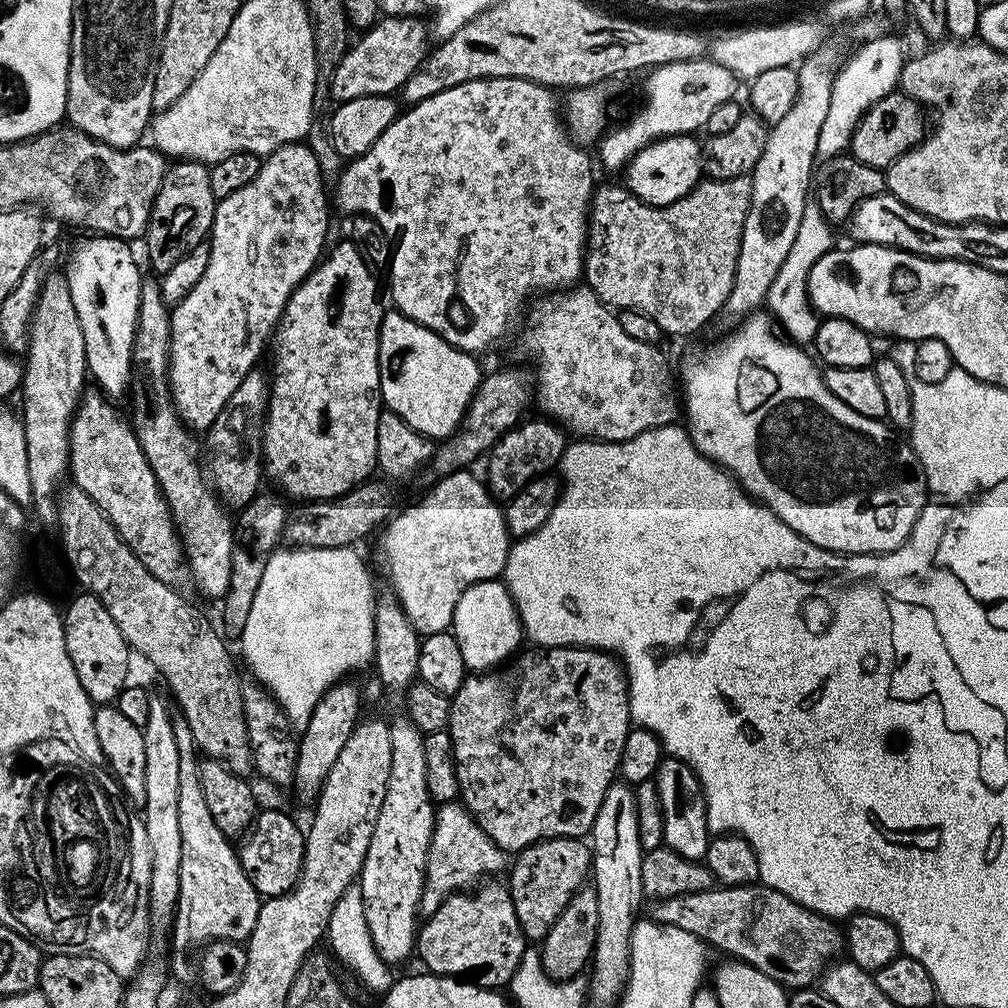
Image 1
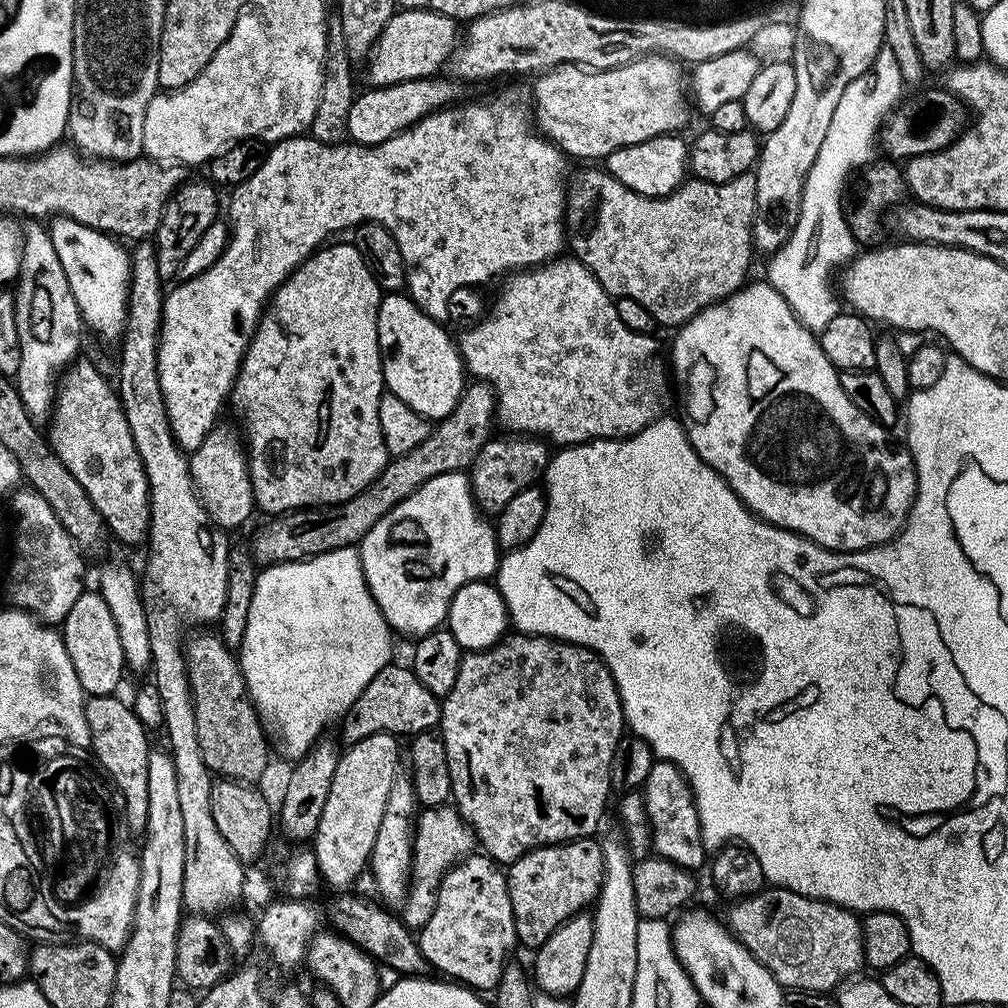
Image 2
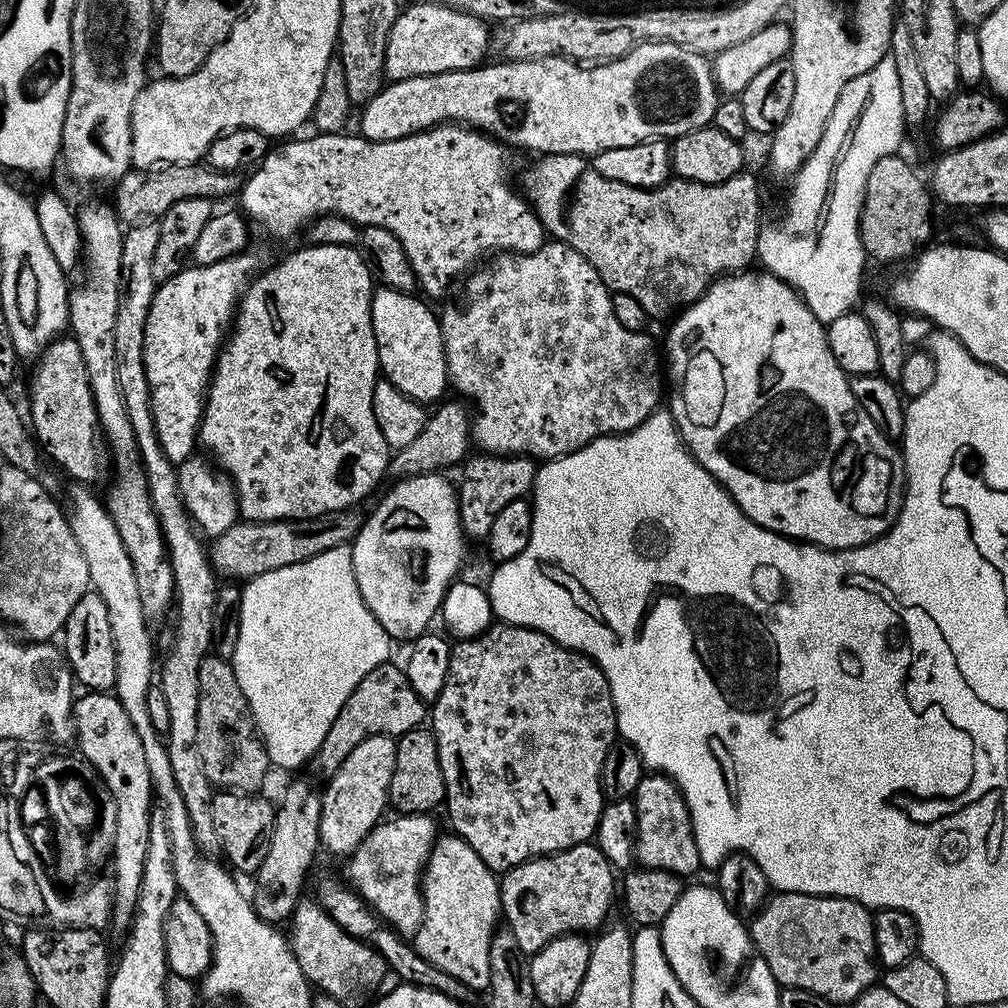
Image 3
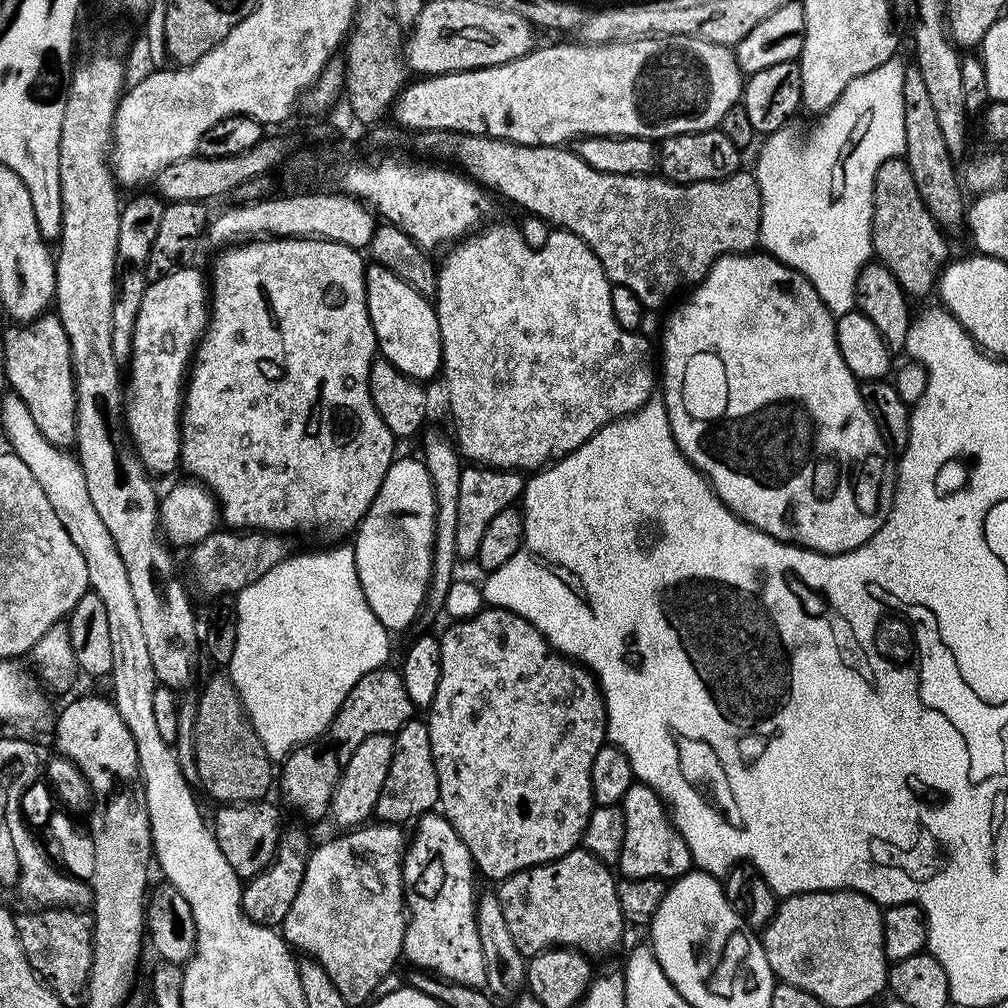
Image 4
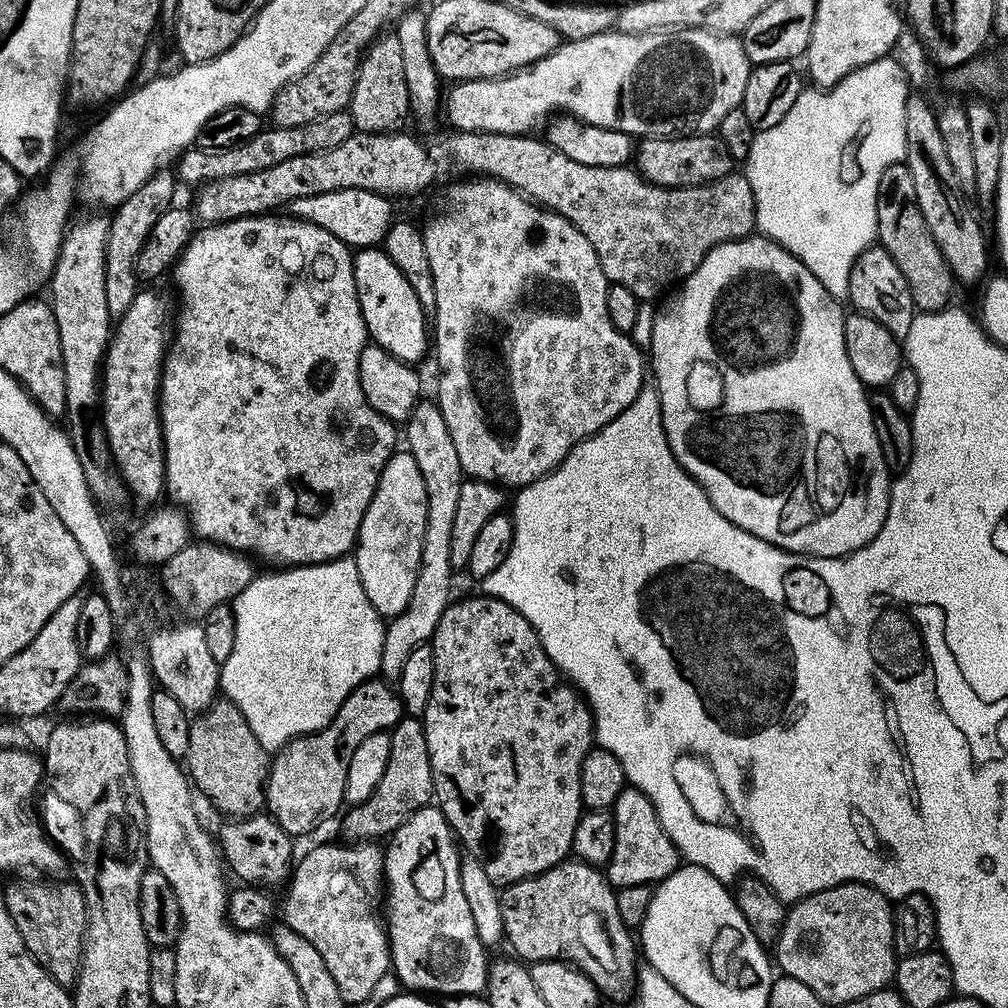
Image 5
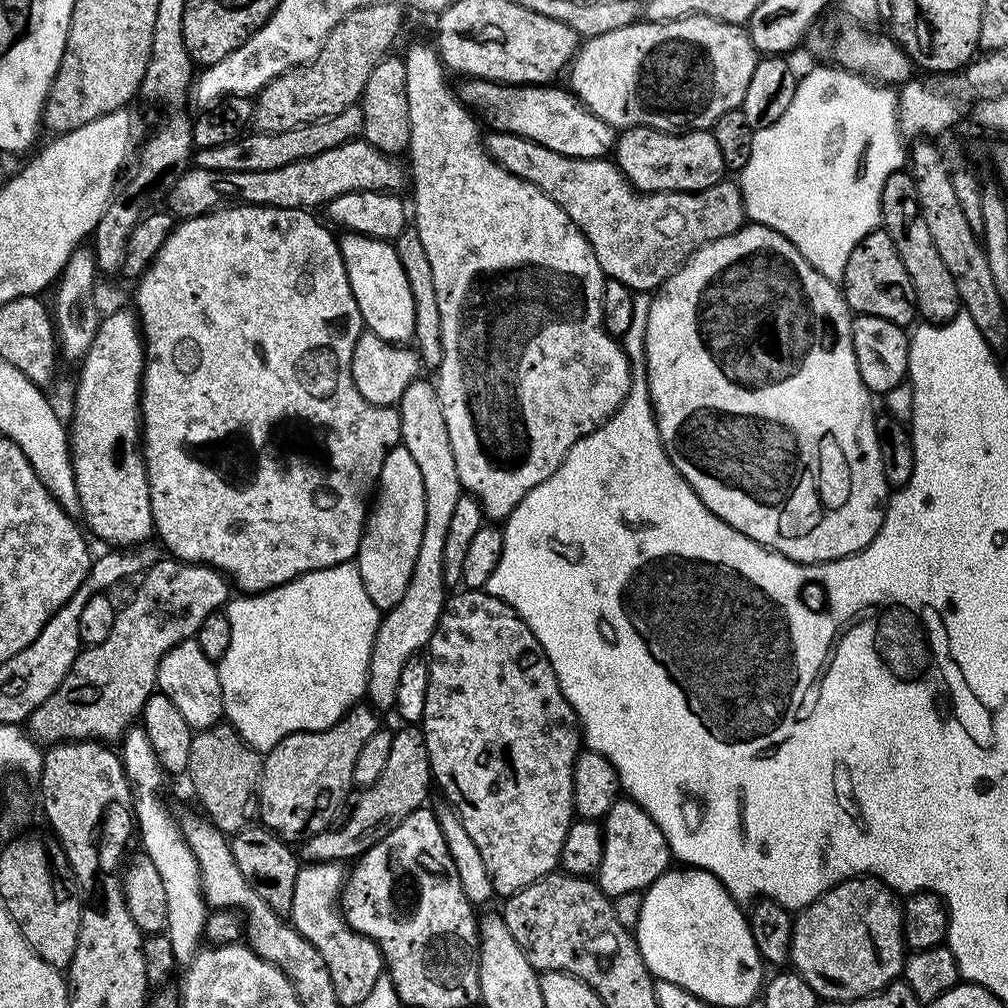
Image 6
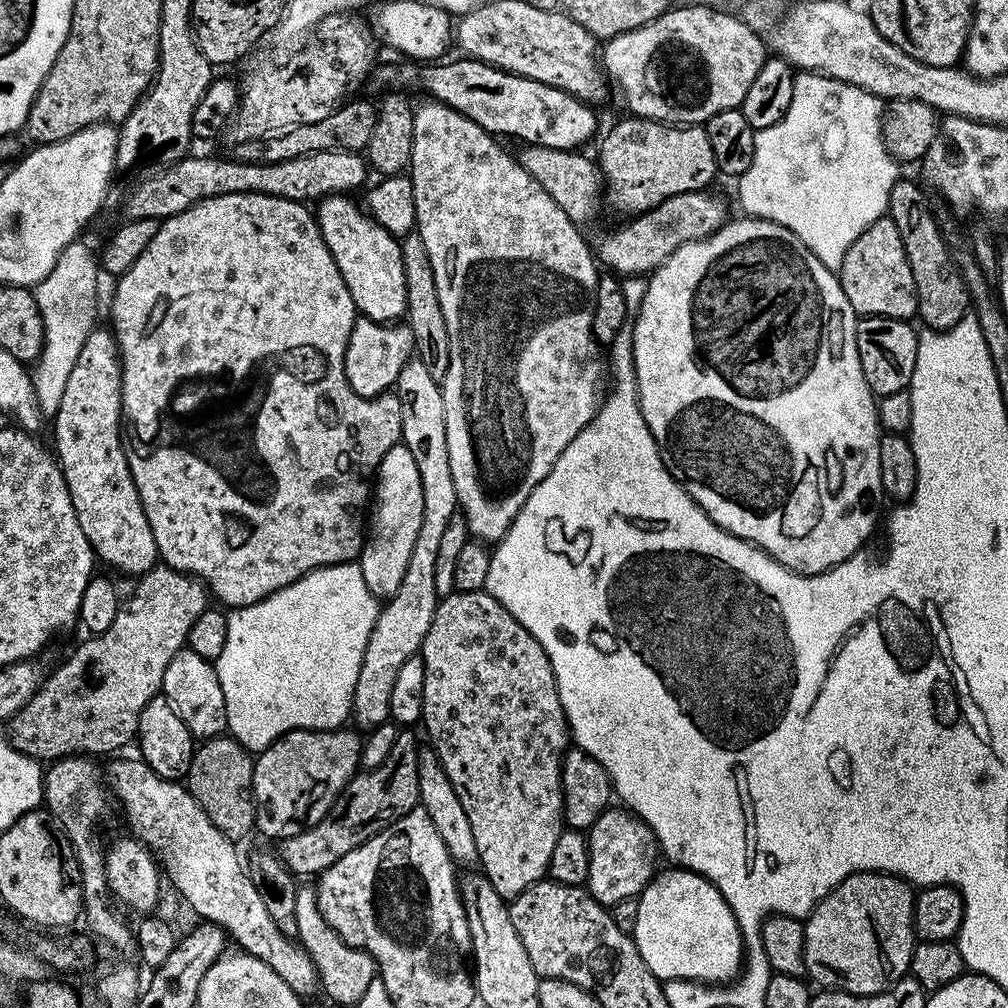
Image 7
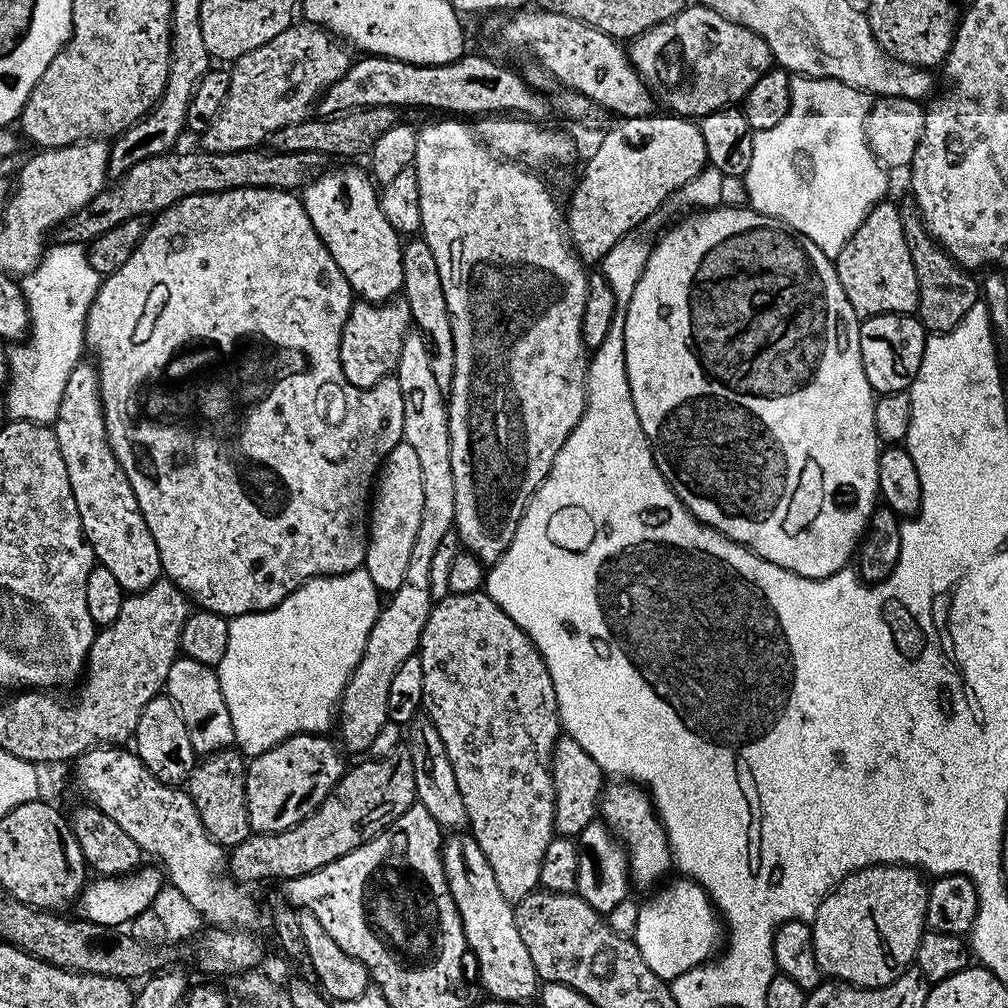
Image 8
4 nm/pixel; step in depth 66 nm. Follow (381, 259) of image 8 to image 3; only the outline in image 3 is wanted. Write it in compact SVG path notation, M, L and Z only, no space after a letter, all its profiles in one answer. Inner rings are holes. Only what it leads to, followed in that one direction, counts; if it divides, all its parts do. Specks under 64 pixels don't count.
M377 287L372 293L372 325L383 379L398 386L412 400L428 406L431 400L439 401L443 392L449 391L450 381L440 321L437 313L432 313L423 302L416 294Z

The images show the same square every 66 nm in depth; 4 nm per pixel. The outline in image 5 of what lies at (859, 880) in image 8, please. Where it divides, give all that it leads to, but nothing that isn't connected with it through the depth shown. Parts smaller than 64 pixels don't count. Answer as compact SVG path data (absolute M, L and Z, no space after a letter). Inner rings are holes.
M849 882L846 884L836 884L832 888L823 888L823 890L815 892L812 896L803 896L803 898L795 901L787 909L784 925L780 931L780 937L775 942L774 951L776 951L776 956L774 952L775 963L783 975L790 978L798 978L798 982L806 982L806 986L810 986L810 990L814 990L814 994L818 994L818 998L822 998L825 1005L840 1004L840 1006L847 1006L850 1002L854 1002L866 994L881 992L883 988L889 987L893 983L896 974L896 961L898 959L896 950L896 917L893 905L888 897L883 896L876 888L871 888L869 884Z

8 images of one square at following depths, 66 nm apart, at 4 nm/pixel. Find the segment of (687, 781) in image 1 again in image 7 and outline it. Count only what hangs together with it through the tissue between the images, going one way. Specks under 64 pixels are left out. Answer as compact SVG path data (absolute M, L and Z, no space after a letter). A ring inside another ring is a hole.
M610 806L597 818L591 828L587 829L586 835L590 850L590 872L586 887L588 893L598 903L611 906L622 902L622 898L639 897L640 893L652 883L654 879L652 867L656 864L656 856L658 857L656 836L635 812L624 806Z

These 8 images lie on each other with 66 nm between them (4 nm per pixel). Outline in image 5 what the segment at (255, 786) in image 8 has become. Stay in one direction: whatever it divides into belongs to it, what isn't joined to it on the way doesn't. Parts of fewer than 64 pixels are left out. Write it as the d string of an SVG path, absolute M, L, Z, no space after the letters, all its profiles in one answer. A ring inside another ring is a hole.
M369 678L354 689L336 712L336 717L321 732L293 736L272 760L272 769L267 769L266 783L262 788L262 800L267 815L273 816L293 838L304 836L324 824L345 803L346 770L352 752L370 734L388 732L402 719L402 705L391 683L380 678Z

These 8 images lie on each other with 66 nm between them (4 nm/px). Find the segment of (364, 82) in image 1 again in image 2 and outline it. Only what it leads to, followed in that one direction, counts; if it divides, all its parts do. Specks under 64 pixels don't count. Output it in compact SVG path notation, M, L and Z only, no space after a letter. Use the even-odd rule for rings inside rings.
M405 8L386 22L386 30L372 46L367 57L368 84L374 88L385 88L407 80L423 80L437 75L447 65L458 43L457 21L449 16L431 12L428 8Z

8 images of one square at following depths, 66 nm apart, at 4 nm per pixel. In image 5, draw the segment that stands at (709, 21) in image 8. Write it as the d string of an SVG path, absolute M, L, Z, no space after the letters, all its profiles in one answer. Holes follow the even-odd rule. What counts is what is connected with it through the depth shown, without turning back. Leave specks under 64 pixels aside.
M678 28L658 32L611 30L594 34L594 38L561 43L546 58L534 62L529 68L509 72L507 76L497 76L494 80L462 80L453 83L452 93L446 96L446 112L448 108L448 120L452 123L449 125L462 132L497 132L522 136L543 129L553 114L567 114L594 126L622 130L633 138L712 134L719 129L722 118L726 118L730 110L743 105L749 71L743 39L736 34L711 32L705 28Z

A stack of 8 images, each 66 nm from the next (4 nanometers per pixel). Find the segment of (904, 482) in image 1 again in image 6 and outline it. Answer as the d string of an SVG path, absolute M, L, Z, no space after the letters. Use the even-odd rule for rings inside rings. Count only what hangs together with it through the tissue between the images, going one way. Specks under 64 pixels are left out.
M755 222L745 223L737 232L731 232L693 252L655 289L648 306L642 364L648 374L648 399L652 413L656 415L660 431L658 440L665 456L719 520L799 564L825 564L828 560L841 560L843 556L852 556L867 548L878 534L886 515L890 483L884 476L883 458L880 457L879 439L876 437L878 420L872 417L874 396L862 382L854 354L853 319L843 291L833 281L814 270L814 266L802 258L800 251L785 236Z

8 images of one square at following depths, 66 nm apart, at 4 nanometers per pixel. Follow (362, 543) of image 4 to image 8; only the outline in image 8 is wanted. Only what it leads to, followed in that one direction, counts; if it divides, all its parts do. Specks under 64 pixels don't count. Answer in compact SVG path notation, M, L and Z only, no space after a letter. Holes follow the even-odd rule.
M400 443L397 446L395 455L397 457L404 456L400 461L397 462L396 468L392 465L392 462L385 463L383 467L379 469L378 479L374 484L374 495L370 500L370 519L368 522L368 549L366 550L366 558L364 559L364 563L362 567L367 570L370 574L370 582L374 582L374 586L384 594L391 594L398 590L398 586L402 586L402 578L406 575L406 565L410 562L410 549L414 546L414 537L418 535L418 525L422 522L422 470L419 470L418 458L416 457L416 453L414 449L410 447L409 444Z

